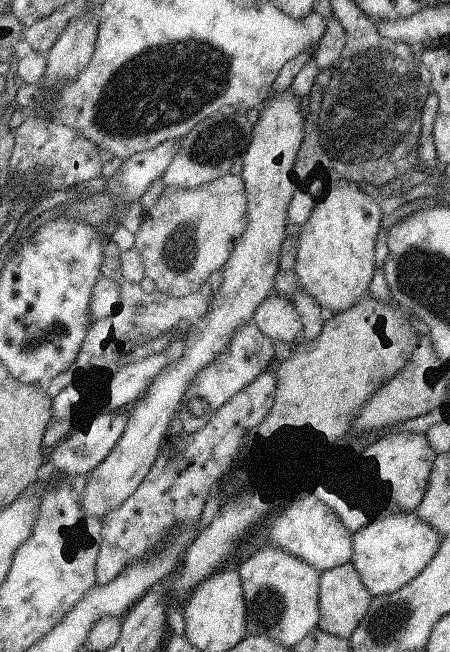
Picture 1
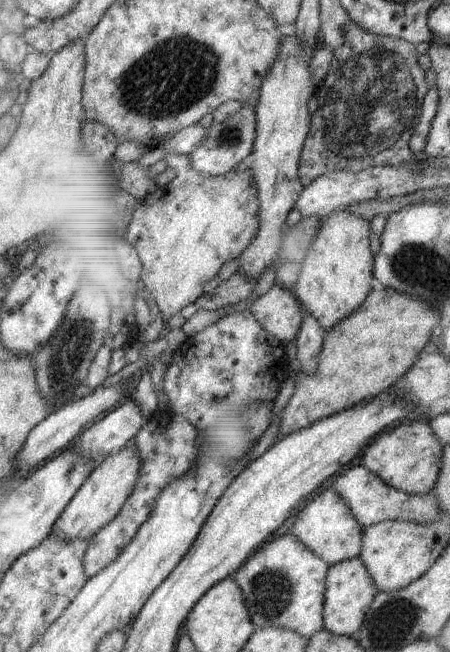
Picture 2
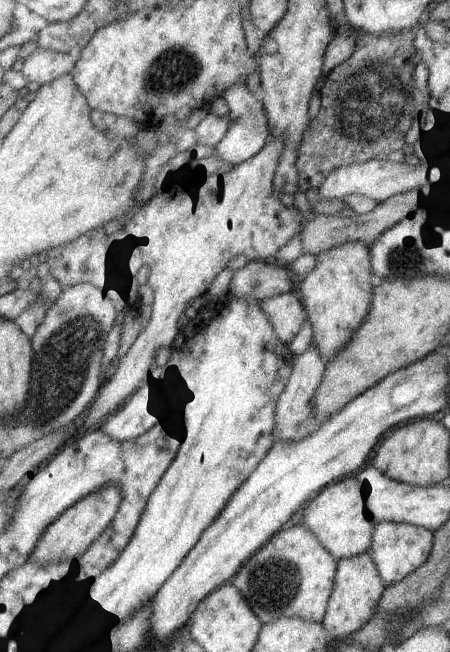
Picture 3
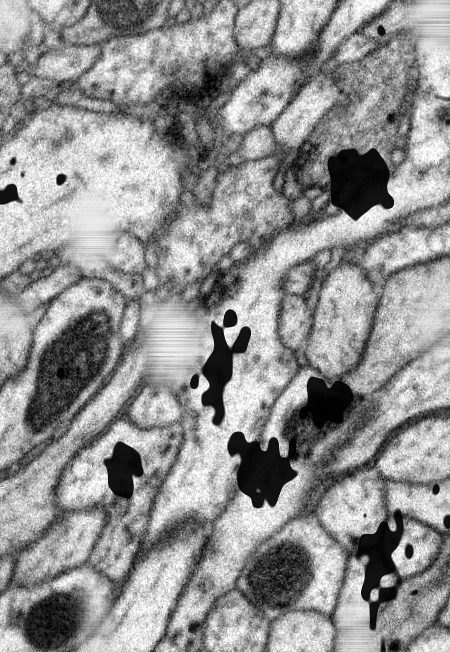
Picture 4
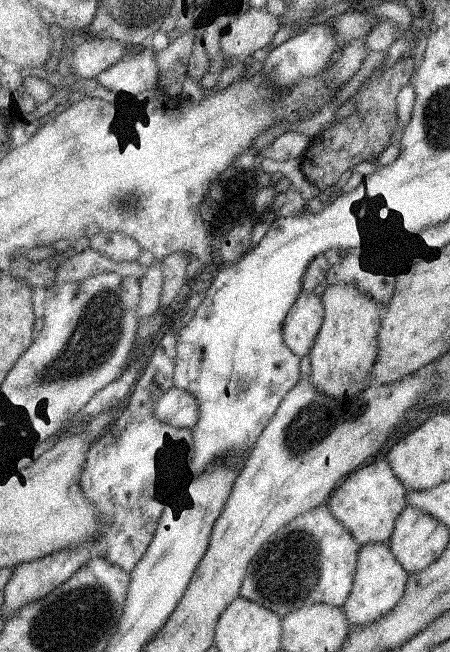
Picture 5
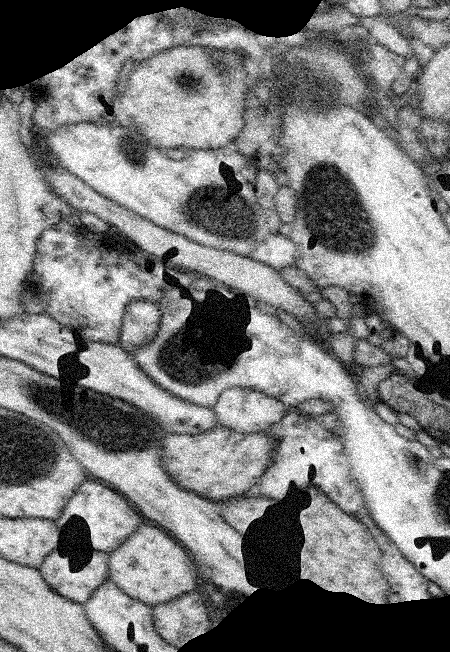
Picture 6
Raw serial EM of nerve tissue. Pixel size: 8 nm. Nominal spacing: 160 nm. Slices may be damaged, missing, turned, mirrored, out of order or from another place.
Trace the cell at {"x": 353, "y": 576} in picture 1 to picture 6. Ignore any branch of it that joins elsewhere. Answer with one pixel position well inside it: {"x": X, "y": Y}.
{"x": 27, "y": 541}

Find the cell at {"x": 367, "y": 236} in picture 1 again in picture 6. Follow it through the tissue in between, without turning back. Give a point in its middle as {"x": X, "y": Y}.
{"x": 220, "y": 465}

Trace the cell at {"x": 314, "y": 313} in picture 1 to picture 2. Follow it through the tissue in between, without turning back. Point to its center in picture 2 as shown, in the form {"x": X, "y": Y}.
{"x": 309, "y": 339}

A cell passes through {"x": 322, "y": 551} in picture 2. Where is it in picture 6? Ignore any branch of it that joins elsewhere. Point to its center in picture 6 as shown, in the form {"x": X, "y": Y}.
{"x": 97, "y": 516}

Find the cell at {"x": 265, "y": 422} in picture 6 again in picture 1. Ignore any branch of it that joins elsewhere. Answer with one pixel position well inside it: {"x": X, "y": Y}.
{"x": 276, "y": 318}

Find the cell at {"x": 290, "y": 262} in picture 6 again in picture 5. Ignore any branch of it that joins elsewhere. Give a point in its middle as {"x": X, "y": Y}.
{"x": 152, "y": 279}

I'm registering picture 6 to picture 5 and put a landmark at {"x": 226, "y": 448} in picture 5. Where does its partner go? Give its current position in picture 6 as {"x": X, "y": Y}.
{"x": 106, "y": 355}

